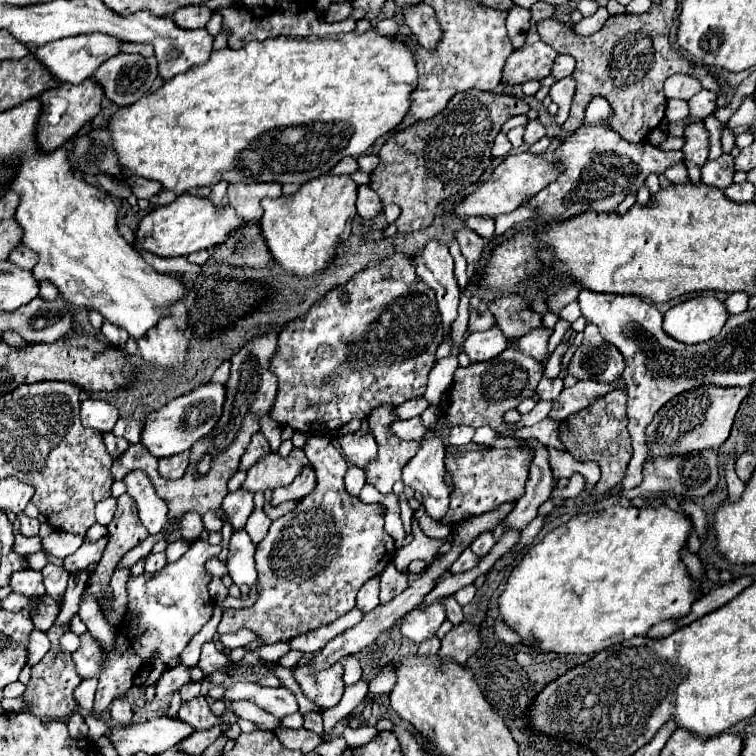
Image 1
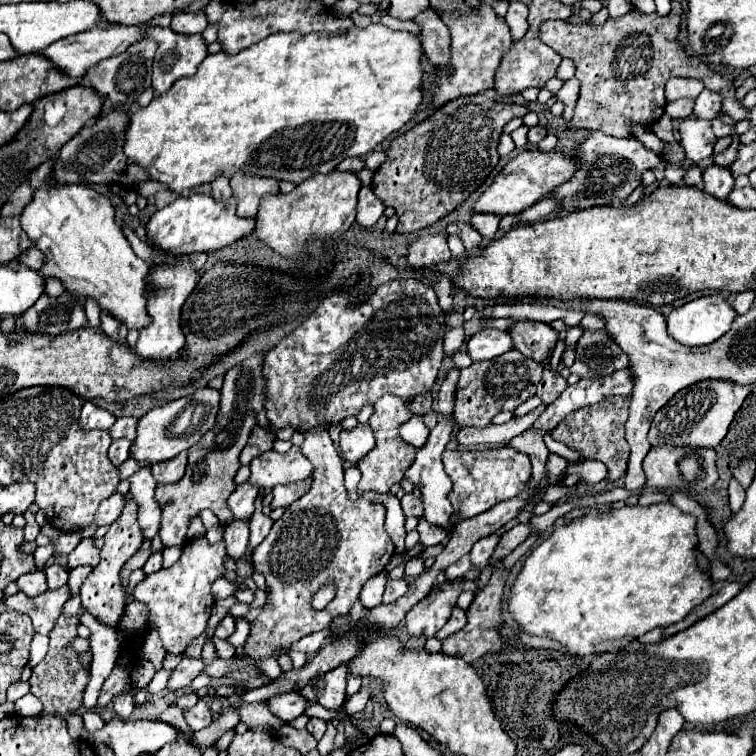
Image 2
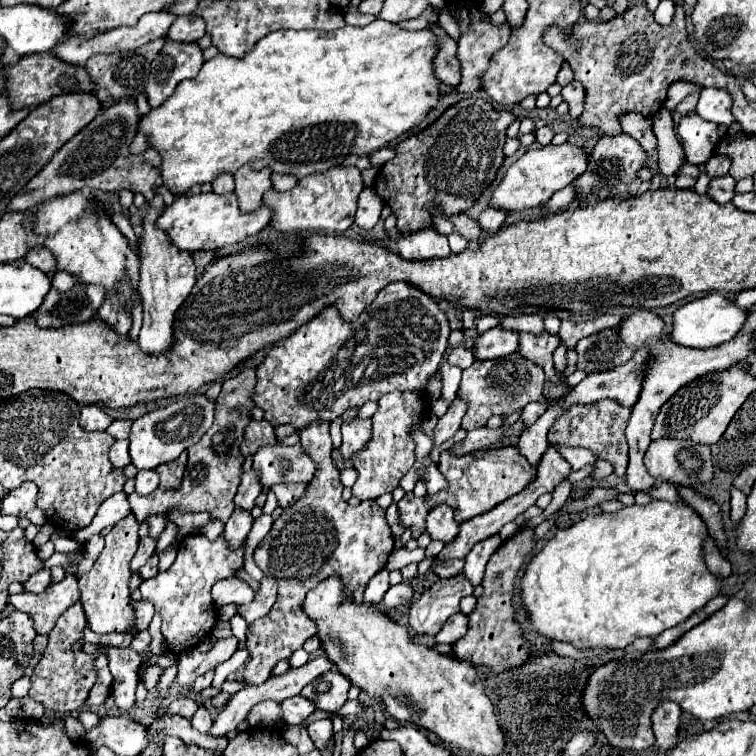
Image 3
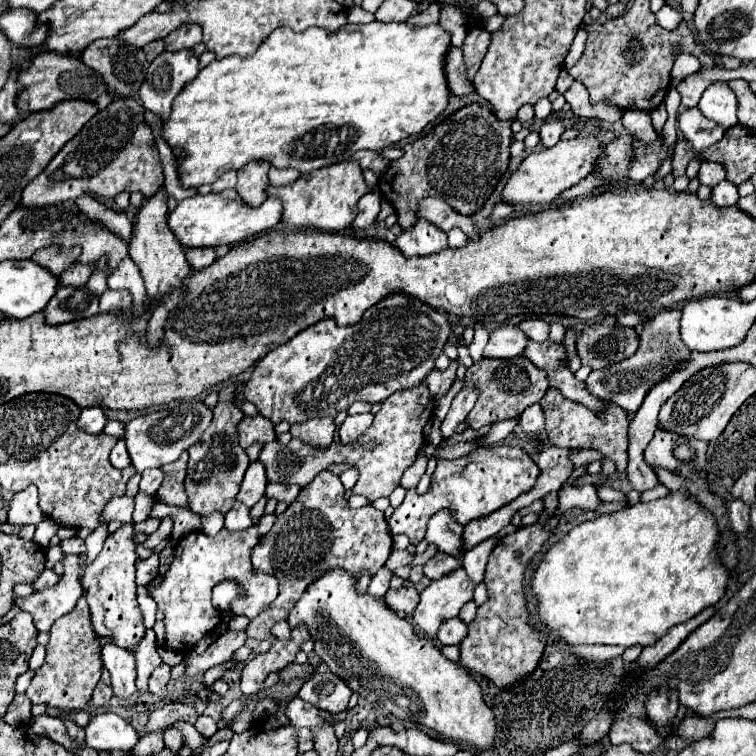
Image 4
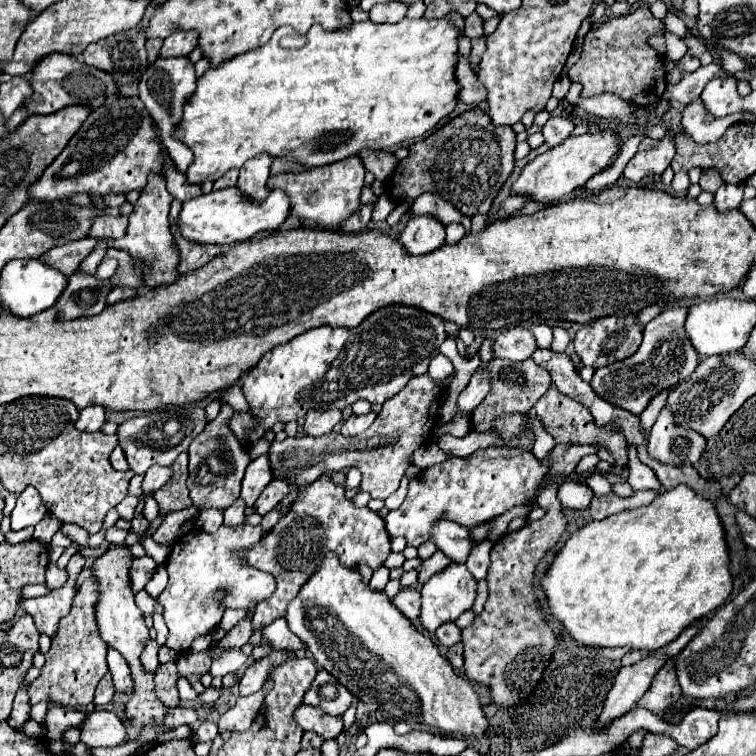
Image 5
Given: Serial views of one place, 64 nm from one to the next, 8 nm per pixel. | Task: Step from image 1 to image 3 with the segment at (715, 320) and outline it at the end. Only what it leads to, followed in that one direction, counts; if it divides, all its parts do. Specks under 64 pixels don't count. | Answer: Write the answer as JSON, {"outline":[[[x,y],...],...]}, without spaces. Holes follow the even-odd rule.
{"outline":[[[708,294],[704,298],[698,298],[698,300],[692,300],[684,306],[680,306],[674,312],[672,340],[676,344],[688,346],[688,348],[716,348],[724,342],[730,342],[742,330],[750,312],[752,310],[744,310],[720,294]]]}

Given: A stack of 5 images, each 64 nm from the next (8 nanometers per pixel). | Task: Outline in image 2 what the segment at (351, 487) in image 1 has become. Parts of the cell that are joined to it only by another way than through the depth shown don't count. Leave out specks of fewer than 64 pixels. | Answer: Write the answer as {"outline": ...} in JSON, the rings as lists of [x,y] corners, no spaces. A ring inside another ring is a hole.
{"outline":[[[354,466],[346,468],[346,476],[344,476],[344,480],[346,480],[346,490],[348,490],[350,500],[356,500],[356,498],[358,498],[356,486],[358,486],[358,482],[360,482],[360,470],[356,470]]]}

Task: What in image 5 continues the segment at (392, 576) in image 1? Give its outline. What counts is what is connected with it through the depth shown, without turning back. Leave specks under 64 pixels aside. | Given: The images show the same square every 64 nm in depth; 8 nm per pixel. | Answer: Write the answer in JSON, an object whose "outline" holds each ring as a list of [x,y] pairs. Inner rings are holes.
{"outline":[[[404,588],[398,592],[398,596],[392,600],[396,604],[396,608],[400,608],[400,612],[404,612],[404,616],[408,616],[410,620],[418,620],[420,618],[420,592],[414,588]]]}

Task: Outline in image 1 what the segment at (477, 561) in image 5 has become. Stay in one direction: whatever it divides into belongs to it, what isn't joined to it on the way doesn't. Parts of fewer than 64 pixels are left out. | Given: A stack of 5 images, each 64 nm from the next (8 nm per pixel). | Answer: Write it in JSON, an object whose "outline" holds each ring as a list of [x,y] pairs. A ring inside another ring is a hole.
{"outline":[[[484,532],[484,534],[480,534],[474,542],[472,542],[472,546],[470,546],[470,550],[476,554],[476,556],[480,556],[480,558],[484,558],[490,550],[492,550],[492,546],[496,544],[496,540],[494,540],[494,536],[492,534],[488,534],[488,532]]]}

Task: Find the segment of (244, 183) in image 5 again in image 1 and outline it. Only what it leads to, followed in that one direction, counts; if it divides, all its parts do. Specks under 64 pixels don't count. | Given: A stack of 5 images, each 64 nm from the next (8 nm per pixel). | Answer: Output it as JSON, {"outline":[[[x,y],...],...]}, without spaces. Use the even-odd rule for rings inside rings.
{"outline":[[[248,182],[248,184],[228,184],[228,198],[236,214],[246,222],[260,220],[260,200],[270,196],[278,198],[282,194],[282,186],[276,182]]]}

